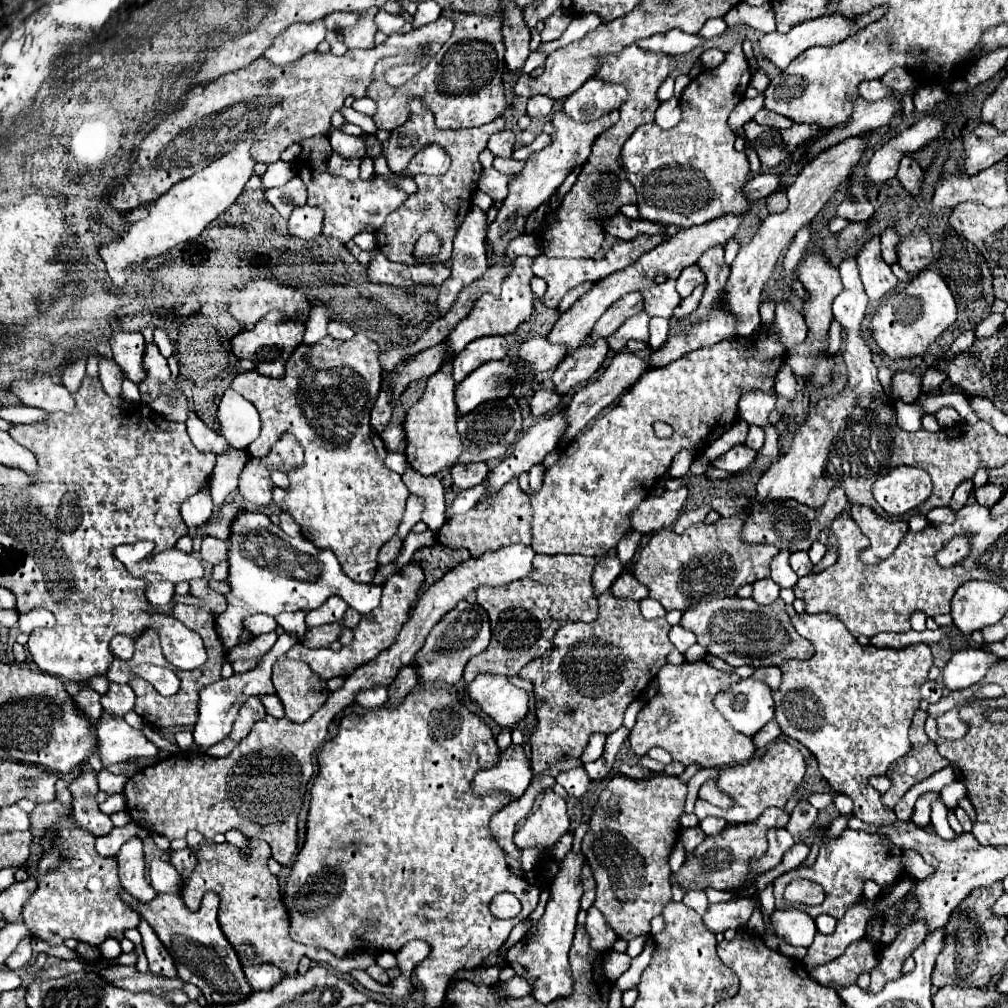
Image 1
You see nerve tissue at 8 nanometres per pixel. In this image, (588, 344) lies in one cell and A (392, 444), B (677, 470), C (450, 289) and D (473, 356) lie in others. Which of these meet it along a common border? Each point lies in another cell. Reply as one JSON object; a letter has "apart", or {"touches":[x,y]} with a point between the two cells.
{"A":"apart","B":"apart","C":"apart","D":"apart"}

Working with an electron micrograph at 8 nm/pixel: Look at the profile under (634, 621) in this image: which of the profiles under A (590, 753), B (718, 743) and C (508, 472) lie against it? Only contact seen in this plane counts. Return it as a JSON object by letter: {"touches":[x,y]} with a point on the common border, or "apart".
{"A":{"touches":[588,740]},"B":{"touches":[658,671]},"C":"apart"}

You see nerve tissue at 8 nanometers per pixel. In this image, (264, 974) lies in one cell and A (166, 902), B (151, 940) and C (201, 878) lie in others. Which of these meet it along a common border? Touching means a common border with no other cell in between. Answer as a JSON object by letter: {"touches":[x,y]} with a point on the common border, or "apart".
{"A":{"touches":[247,979]},"B":"apart","C":{"touches":[267,962]}}

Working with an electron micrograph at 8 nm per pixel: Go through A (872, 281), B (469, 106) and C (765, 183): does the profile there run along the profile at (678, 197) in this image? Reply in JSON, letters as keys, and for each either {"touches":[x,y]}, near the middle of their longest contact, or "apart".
{"A":"apart","B":"apart","C":{"touches":[742,190]}}

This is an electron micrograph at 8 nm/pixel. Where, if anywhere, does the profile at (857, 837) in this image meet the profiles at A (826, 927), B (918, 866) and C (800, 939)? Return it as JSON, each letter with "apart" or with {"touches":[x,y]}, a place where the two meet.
{"A":{"touches":[828,915]},"B":{"touches":[901,863]},"C":{"touches":[806,912]}}

